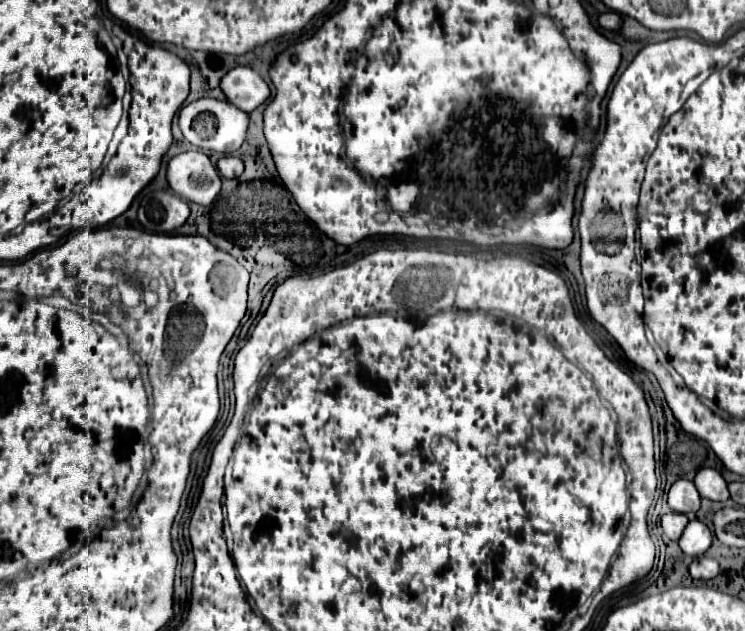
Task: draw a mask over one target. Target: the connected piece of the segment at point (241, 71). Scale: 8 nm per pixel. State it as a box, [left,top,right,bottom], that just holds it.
[219,66,269,114]

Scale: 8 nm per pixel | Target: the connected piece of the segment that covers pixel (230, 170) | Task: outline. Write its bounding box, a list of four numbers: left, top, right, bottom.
[217,156,243,178]

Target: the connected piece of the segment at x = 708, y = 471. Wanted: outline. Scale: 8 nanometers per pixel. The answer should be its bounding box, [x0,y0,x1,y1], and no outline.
[695,468,729,502]

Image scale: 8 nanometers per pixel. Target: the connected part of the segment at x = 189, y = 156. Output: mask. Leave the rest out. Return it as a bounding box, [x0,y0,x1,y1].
[167,152,221,206]

